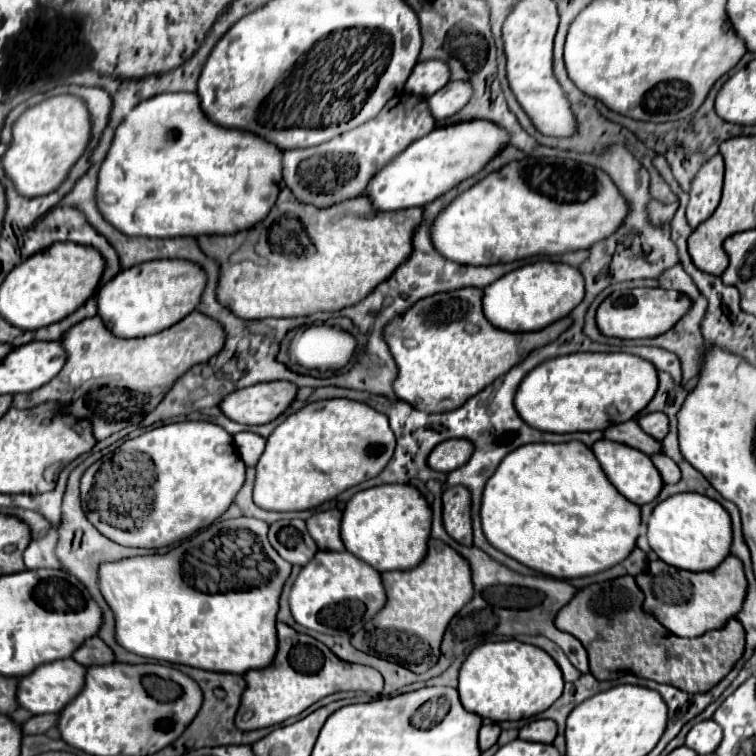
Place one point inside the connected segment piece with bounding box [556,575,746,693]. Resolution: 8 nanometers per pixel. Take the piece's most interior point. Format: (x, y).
(607, 618)

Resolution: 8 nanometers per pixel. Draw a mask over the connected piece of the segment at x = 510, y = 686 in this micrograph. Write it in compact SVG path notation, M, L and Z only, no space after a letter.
M516 639L476 647L460 669L458 693L466 711L492 721L518 721L546 711L562 695L564 679L554 659L540 647Z

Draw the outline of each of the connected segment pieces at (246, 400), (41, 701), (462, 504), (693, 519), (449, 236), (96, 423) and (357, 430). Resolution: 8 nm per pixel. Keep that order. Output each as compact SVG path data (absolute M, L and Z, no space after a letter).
M270 381L230 393L220 403L226 417L244 425L264 425L284 413L296 397L298 387L290 381Z
M62 659L62 661L52 661L36 667L30 675L22 677L18 683L18 703L20 707L28 709L34 715L42 713L60 713L82 689L86 675L86 667L80 663L74 663L74 659Z
M462 485L448 487L442 495L444 527L462 545L472 545L472 515L470 491Z
M678 493L658 503L648 523L648 543L656 555L676 567L690 571L708 571L718 567L730 555L732 523L728 511L700 493Z
M526 157L522 161L508 163L496 173L490 173L474 187L458 195L434 221L432 241L446 259L462 265L496 265L534 255L562 255L568 251L590 249L594 243L610 237L622 225L626 211L630 211L630 203L622 199L622 193L602 169L594 167L592 179L592 165L570 159Z
M192 311L166 331L136 339L114 337L104 327L100 315L96 315L80 321L64 333L62 343L68 351L68 359L62 371L40 389L14 395L12 407L30 409L42 401L58 401L66 405L64 409L74 417L92 421L94 437L100 441L132 423L140 423L142 417L158 407L176 379L190 367L214 357L222 349L224 339L226 333L222 331L222 325L200 311Z
M352 399L316 401L288 415L268 437L266 449L256 465L254 503L270 511L304 511L334 499L342 491L376 477L390 461L396 447L396 437L388 425L388 417L366 403Z

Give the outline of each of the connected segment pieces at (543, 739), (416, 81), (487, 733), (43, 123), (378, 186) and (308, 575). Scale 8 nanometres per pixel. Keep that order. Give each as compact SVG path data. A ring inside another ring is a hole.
M534 719L520 729L520 739L524 741L538 741L538 743L552 743L556 737L556 723L550 719Z
M422 61L412 69L406 81L406 91L430 97L450 81L450 69L444 61Z
M490 723L490 725L482 725L480 729L480 749L486 751L490 749L496 741L498 741L498 735L500 735L500 725L498 723Z
M54 95L24 111L12 127L10 147L2 157L2 167L18 193L24 197L40 197L56 191L70 173L70 167L86 151L90 129L88 107L74 95Z
M484 119L436 127L432 133L414 141L384 169L380 169L370 181L366 195L372 199L372 205L378 211L424 207L458 183L462 183L464 179L480 173L480 169L484 169L506 145L506 131L502 131L494 123L486 123Z
M318 551L314 559L302 567L298 579L292 585L290 591L290 609L296 623L302 627L326 633L326 635L354 635L358 629L362 629L382 607L386 605L386 591L382 587L380 573L374 571L374 567L366 565L362 559L352 555L350 551L334 553L334 551Z

